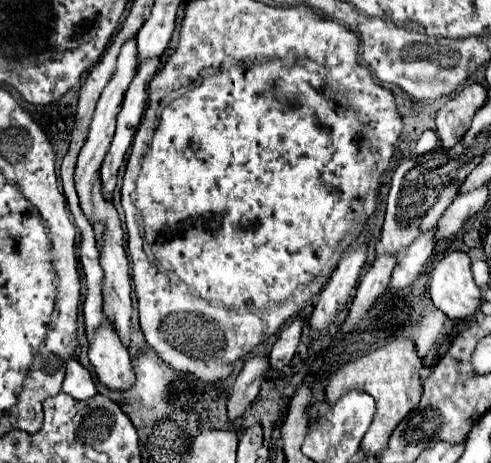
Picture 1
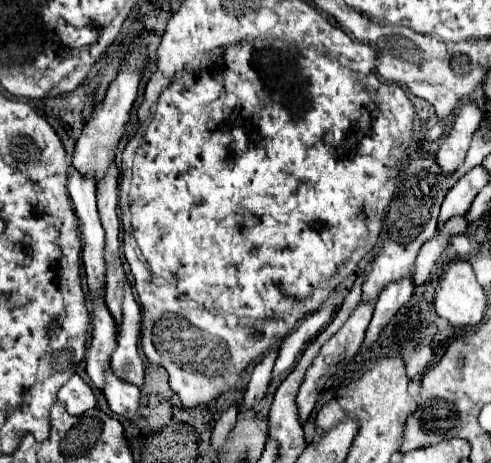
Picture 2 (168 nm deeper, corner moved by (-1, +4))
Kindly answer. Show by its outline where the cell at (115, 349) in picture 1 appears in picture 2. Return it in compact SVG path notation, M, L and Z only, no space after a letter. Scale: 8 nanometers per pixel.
M108 372L106 376L104 396L110 410L128 420L132 420L140 408L140 388L136 388L134 384L124 384L112 372Z

